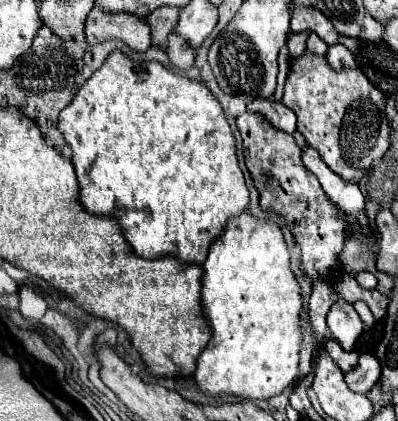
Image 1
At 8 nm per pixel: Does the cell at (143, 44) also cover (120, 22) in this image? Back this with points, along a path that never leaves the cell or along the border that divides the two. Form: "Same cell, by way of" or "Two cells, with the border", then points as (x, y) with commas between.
Same cell, by way of (130, 36)

